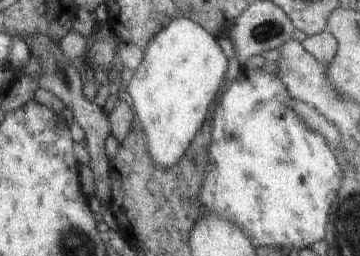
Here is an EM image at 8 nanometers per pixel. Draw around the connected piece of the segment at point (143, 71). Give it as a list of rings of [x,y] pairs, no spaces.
[[[176,17],[146,44],[142,62],[125,90],[132,98],[135,122],[146,134],[147,143],[150,143],[150,156],[154,161],[165,164],[178,161],[194,140],[194,136],[200,132],[200,128],[207,127],[206,114],[219,95],[218,88],[226,76],[229,61],[216,40],[215,36],[206,32],[194,20]]]

